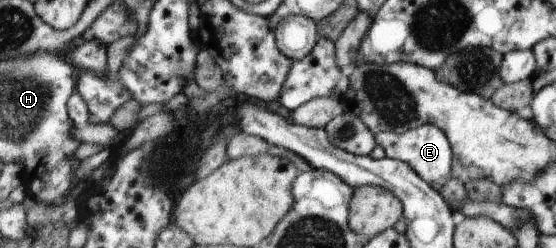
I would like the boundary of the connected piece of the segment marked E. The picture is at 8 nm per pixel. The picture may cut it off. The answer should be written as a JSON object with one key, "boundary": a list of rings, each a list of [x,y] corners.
{"boundary":[[[428,124],[418,129],[412,129],[406,133],[392,131],[378,132],[376,135],[377,145],[382,147],[386,157],[397,159],[410,164],[412,169],[426,182],[445,184],[452,177],[452,164],[454,164],[453,149],[450,140],[444,130],[438,126]]]}

